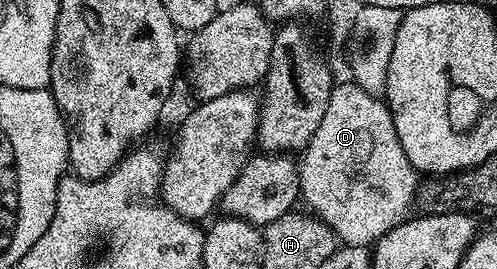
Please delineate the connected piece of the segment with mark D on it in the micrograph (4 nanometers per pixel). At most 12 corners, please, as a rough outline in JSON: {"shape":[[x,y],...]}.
{"shape":[[337,82],[299,164],[343,244],[409,218],[418,173],[389,106]]}

